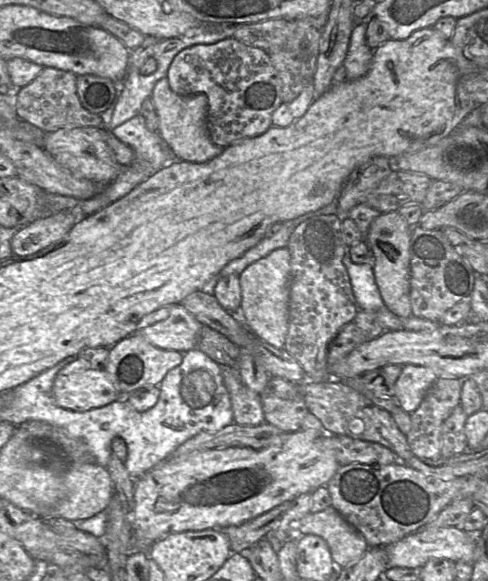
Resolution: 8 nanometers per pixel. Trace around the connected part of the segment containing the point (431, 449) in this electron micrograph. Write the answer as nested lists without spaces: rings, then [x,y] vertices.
[[[455,377],[438,378],[425,394],[419,407],[412,412],[412,426],[405,435],[414,456],[421,459],[438,459],[441,457],[441,432],[444,421],[460,404],[462,380]]]

